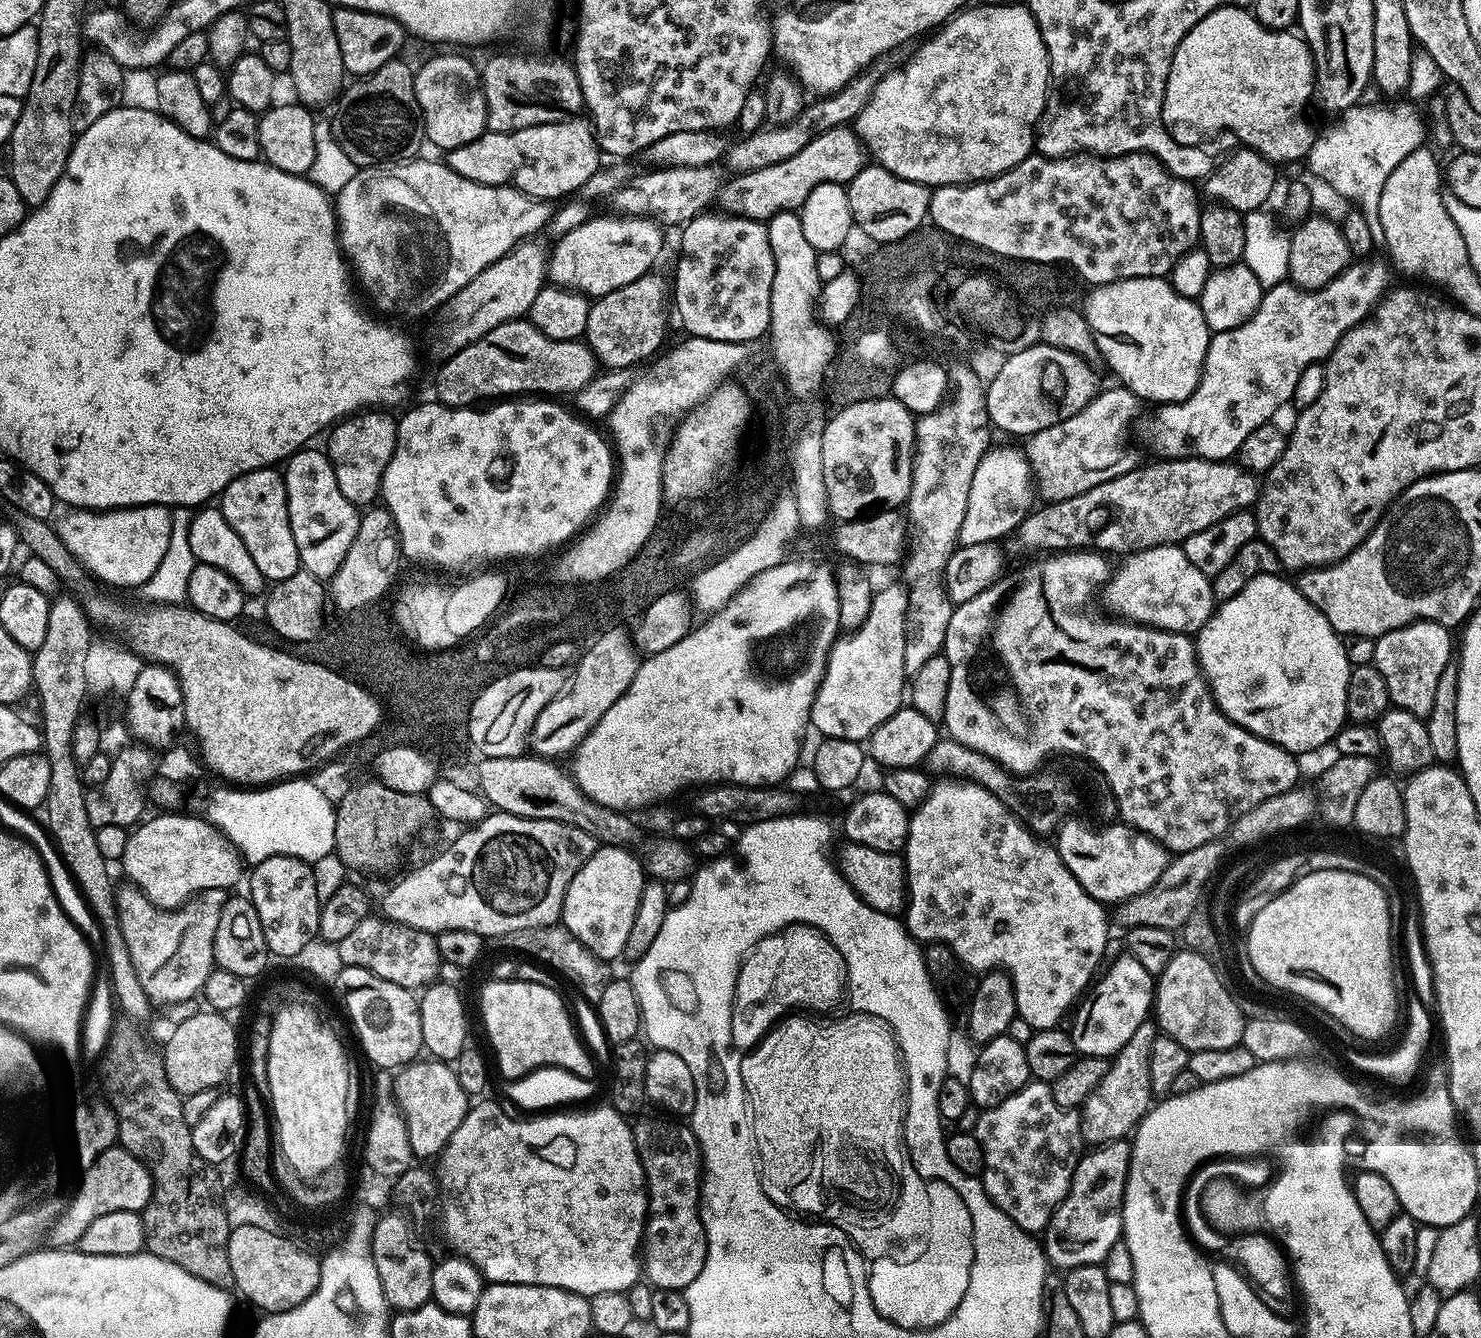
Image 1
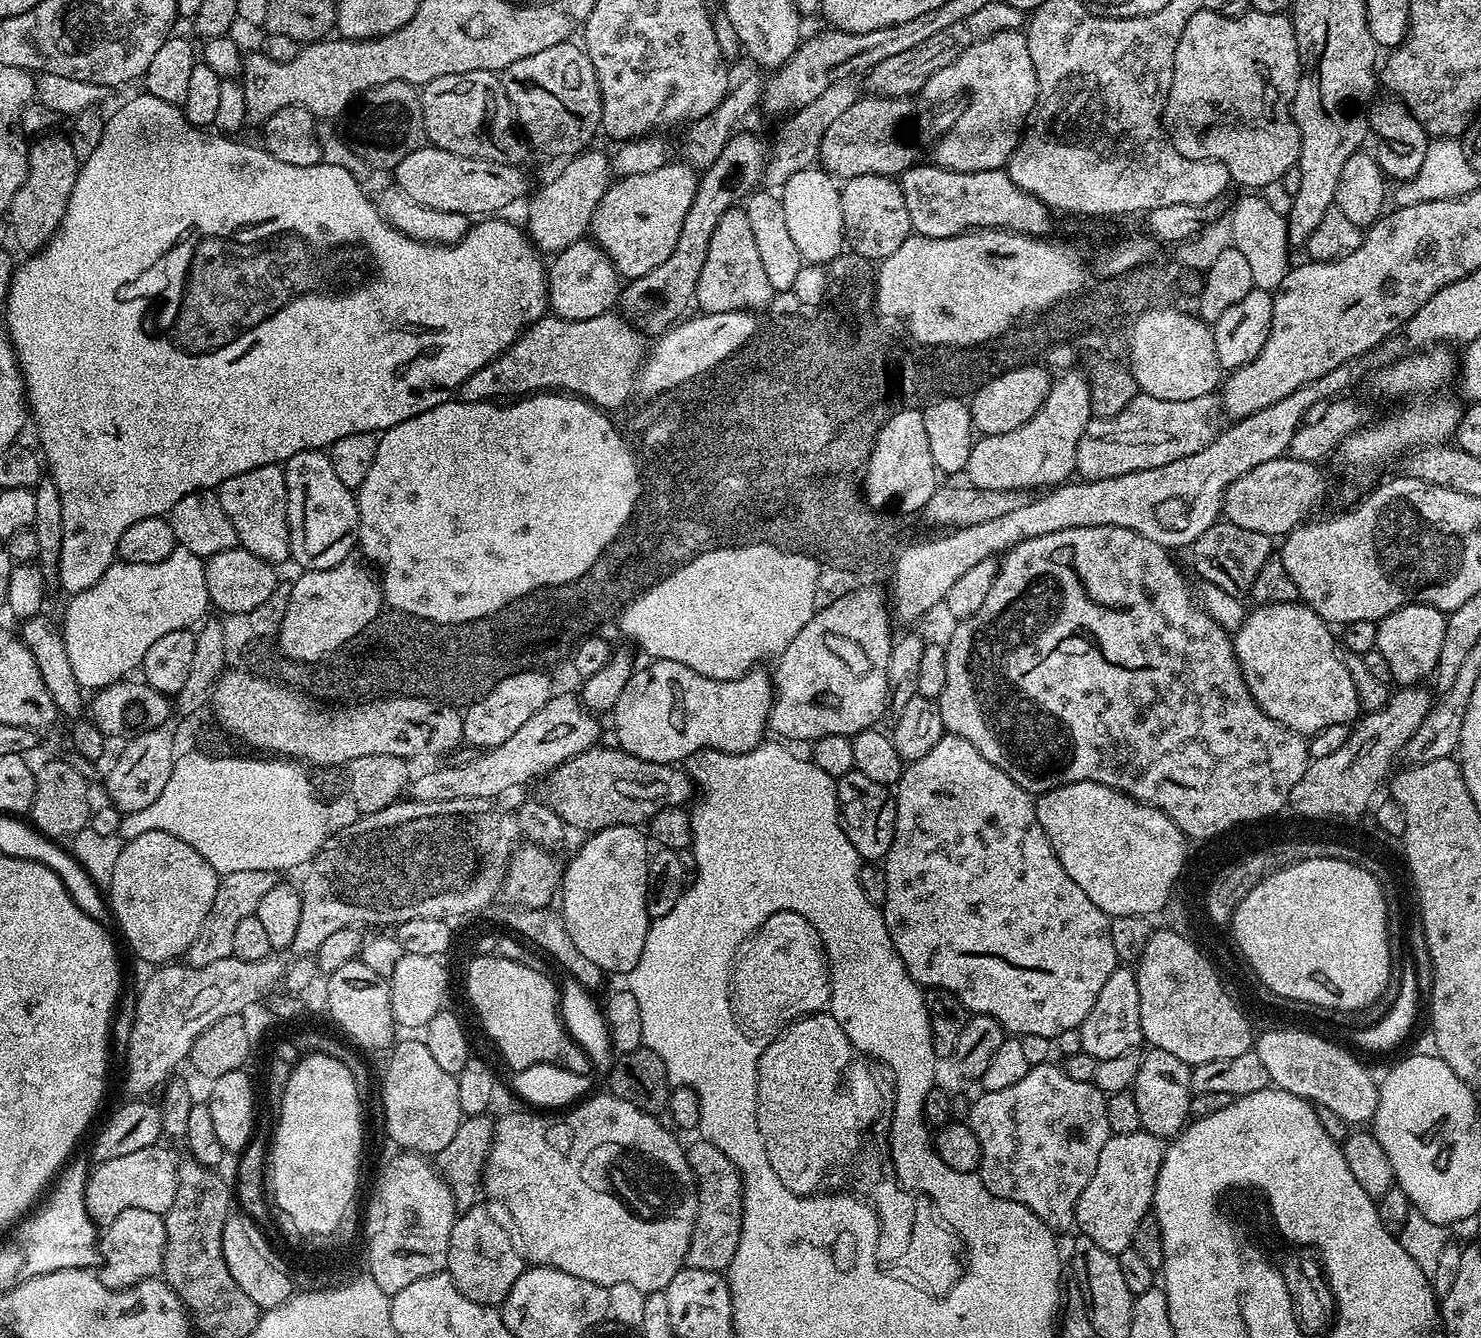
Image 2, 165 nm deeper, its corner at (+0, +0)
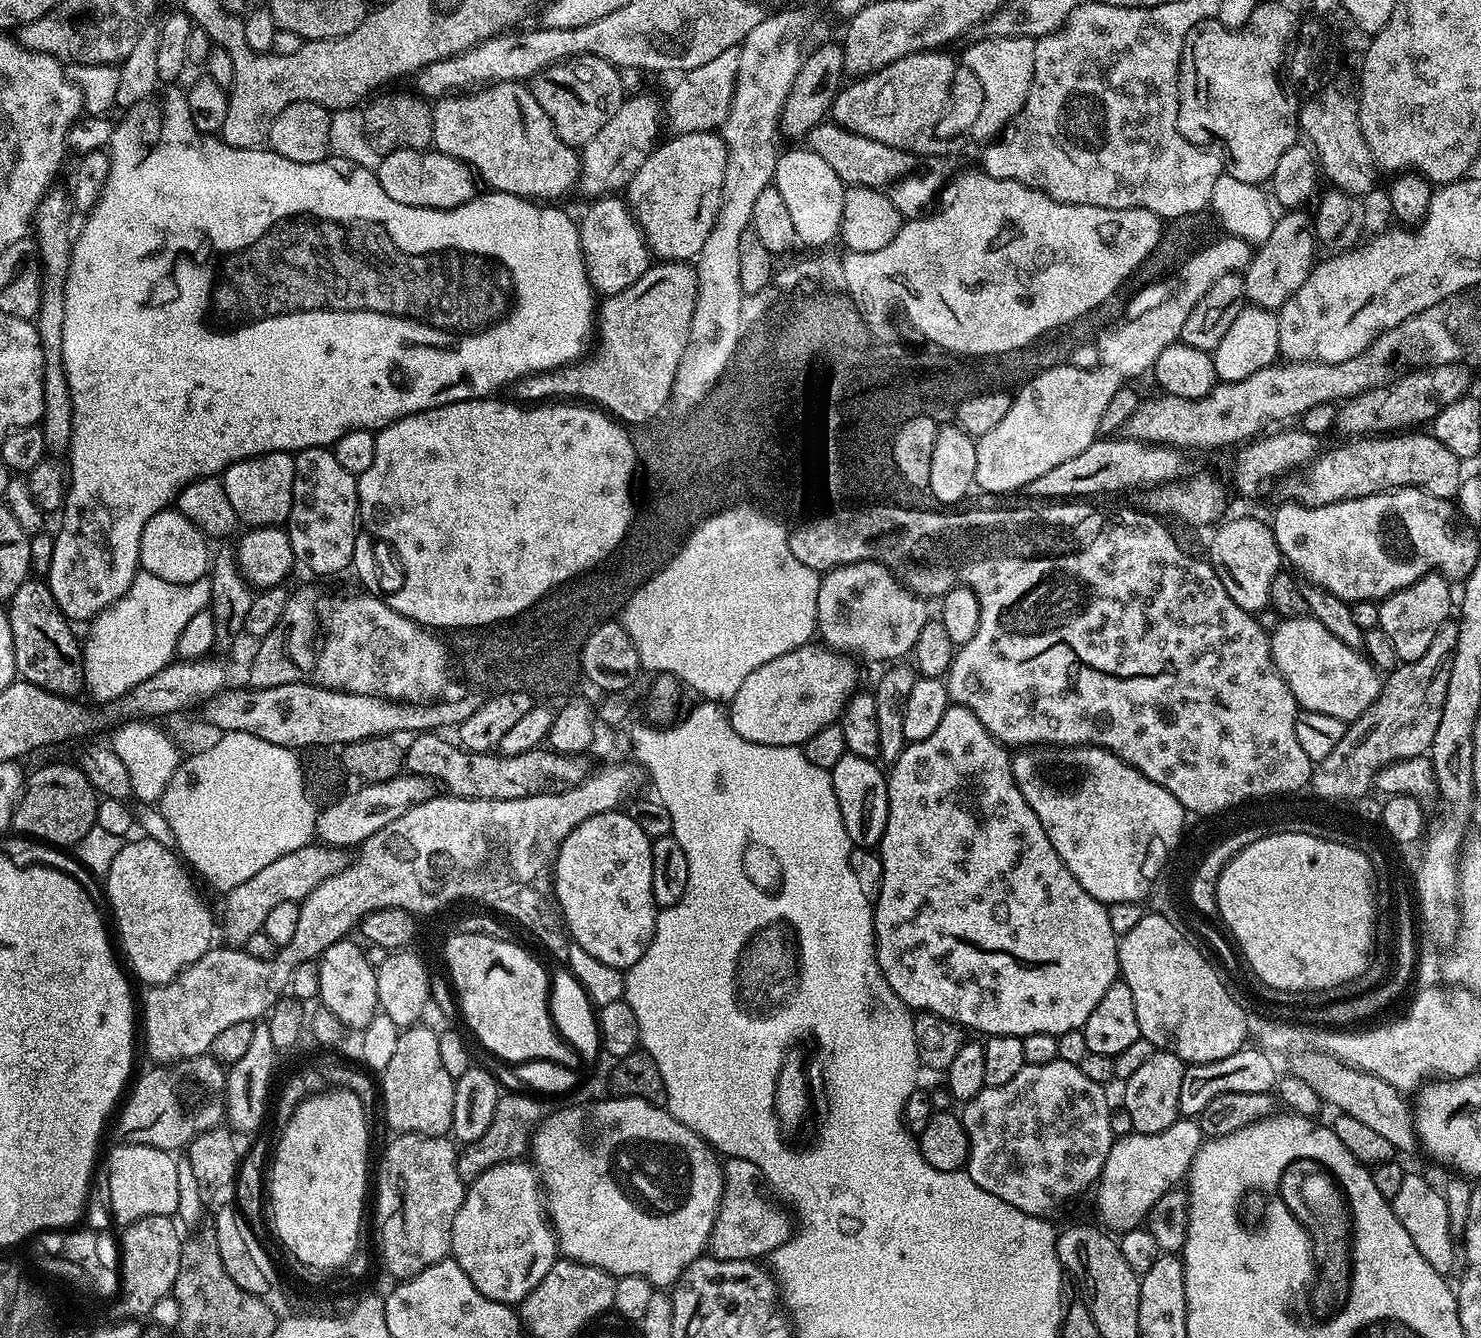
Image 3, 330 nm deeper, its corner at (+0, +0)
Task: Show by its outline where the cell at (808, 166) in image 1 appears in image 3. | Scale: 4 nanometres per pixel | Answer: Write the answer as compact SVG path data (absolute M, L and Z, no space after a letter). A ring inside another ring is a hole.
M946 50L909 52L886 67L857 77L841 87L830 113L833 123L883 145L925 158L949 158L975 150L967 133L938 137L935 128L950 106L950 92L958 65Z

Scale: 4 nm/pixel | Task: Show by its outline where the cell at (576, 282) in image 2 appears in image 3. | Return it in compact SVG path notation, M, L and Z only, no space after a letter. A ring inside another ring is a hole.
M605 194L591 203L584 217L578 220L588 281L597 293L604 292L605 297L616 296L638 282L638 278L642 278L642 274L650 267L650 249L631 208L619 195Z

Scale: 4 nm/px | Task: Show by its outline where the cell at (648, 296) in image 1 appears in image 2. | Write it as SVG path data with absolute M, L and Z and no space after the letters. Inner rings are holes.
M736 134L732 136L717 160L703 169L696 185L694 202L686 214L682 234L678 236L678 243L672 254L649 273L631 279L621 291L620 304L625 308L623 311L634 317L637 325L645 333L662 334L686 314L684 312L695 299L697 282L702 266L705 265L710 238L714 238L714 226L718 226L720 216L739 201L736 200L739 196L747 197L757 187L757 174L763 173L765 163L766 144L756 136Z

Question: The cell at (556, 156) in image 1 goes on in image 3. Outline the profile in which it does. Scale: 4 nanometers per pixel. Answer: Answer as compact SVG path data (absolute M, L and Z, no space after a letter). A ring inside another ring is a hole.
M394 150L383 153L374 171L382 190L386 190L386 194L390 194L394 202L402 202L415 208L429 208L431 204L458 206L456 200L465 204L467 200L464 196L470 200L478 192L474 173L467 164L461 164L454 157L435 150ZM436 188L440 188L440 200L436 200Z

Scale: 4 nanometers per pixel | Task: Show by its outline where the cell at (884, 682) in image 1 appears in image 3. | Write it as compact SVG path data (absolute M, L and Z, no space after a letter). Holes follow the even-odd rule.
M809 642L796 648L792 652L782 654L766 666L758 666L738 686L727 705L728 721L744 740L752 744L769 744L770 746L802 746L818 730L837 723L840 713L844 711L844 703L853 692L857 691L856 668L857 665L846 656L833 652L827 647L815 648L815 643Z

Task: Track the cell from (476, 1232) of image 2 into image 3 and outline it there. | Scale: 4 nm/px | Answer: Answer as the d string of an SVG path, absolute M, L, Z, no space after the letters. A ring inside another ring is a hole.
M527 1159L507 1160L505 1164L486 1170L478 1179L467 1185L464 1201L454 1218L452 1227L451 1259L474 1282L483 1296L499 1304L519 1305L546 1278L550 1266L558 1259L558 1241L542 1199L542 1177Z

